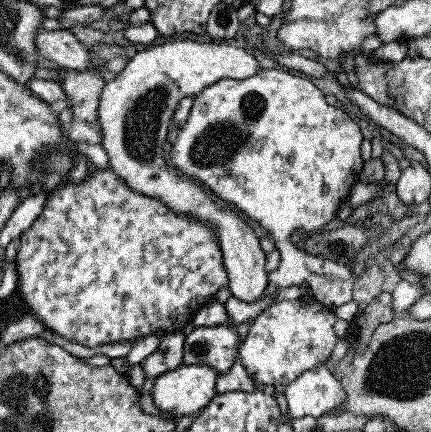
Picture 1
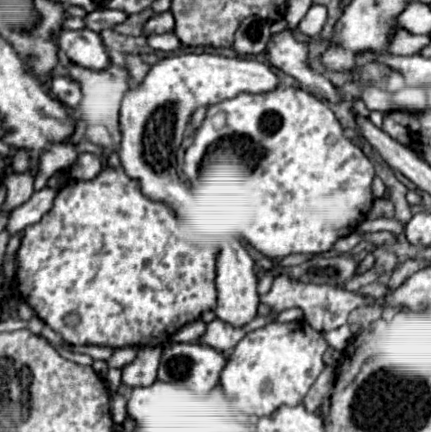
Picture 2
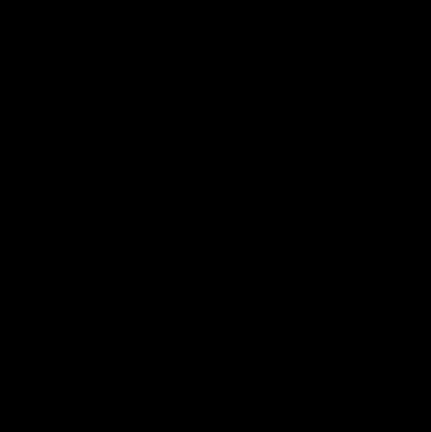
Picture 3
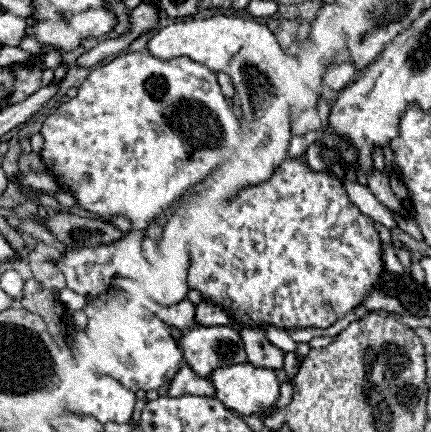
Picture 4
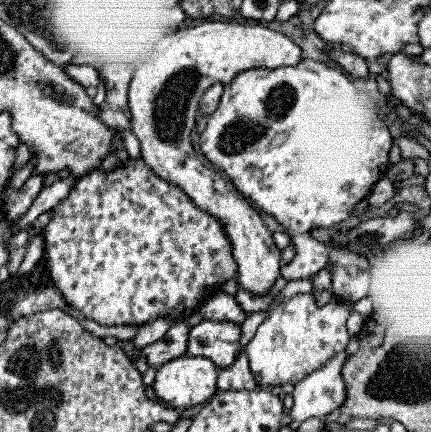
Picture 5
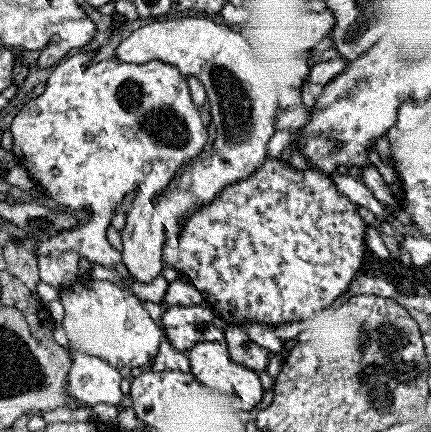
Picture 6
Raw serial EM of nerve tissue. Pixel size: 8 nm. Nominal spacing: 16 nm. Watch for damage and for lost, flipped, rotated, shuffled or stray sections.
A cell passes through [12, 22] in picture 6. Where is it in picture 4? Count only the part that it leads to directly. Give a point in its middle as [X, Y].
[67, 7]

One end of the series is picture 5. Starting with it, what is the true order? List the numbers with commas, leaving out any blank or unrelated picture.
5, 6, 1, 4, 2

